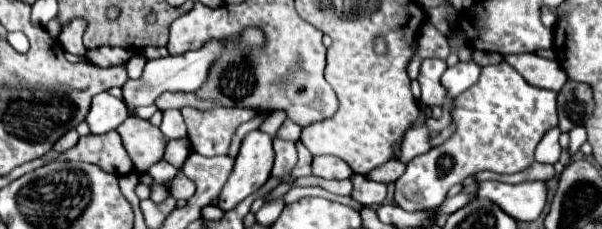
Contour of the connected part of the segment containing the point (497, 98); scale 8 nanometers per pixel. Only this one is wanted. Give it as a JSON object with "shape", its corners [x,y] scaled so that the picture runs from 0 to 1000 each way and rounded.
{"shape":[[[834,271],[824,288],[804,288],[797,349],[781,376],[774,402],[767,402],[754,445],[754,541],[757,576],[751,603],[744,603],[738,629],[718,646],[714,664],[688,690],[674,760],[661,786],[661,821],[654,847],[658,891],[664,891],[671,917],[691,926],[691,917],[711,917],[724,908],[741,873],[741,847],[748,812],[767,795],[774,769],[784,769],[797,742],[817,742],[827,760],[854,760],[870,734],[877,734],[887,707],[887,655],[900,594],[927,550],[927,498],[924,498],[924,402],[880,376],[847,279]]]}

